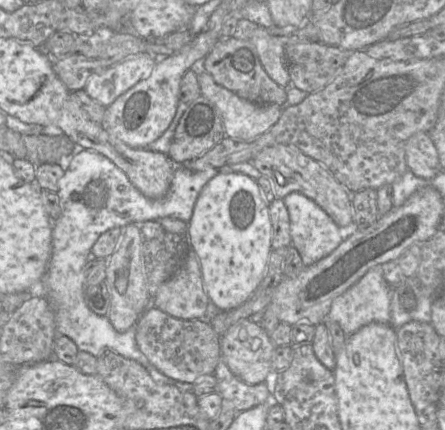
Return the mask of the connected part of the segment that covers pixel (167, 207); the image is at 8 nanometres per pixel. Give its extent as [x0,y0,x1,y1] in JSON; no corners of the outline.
[43,148,262,392]

